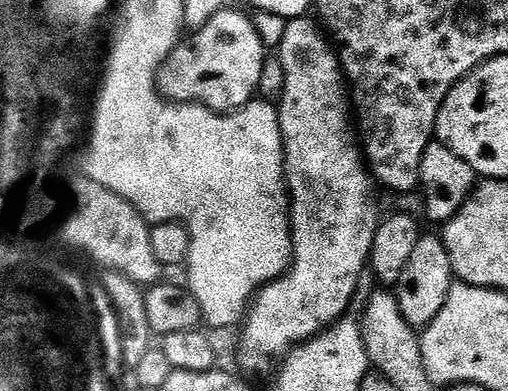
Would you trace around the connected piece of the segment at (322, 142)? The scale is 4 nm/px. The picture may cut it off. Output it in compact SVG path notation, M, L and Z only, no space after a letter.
M309 16L288 19L279 47L285 73L285 91L279 99L279 113L281 135L285 141L285 185L289 192L293 260L281 277L257 291L240 327L240 369L250 370L253 374L265 374L269 369L272 371L273 358L284 359L300 342L314 338L331 323L346 317L348 310L345 309L352 304L353 293L358 293L361 276L369 265L371 244L379 225L377 198L373 195L375 182L359 149L354 127L353 130L349 127L351 102L347 97L347 79L341 68L341 60L322 27L311 19Z

